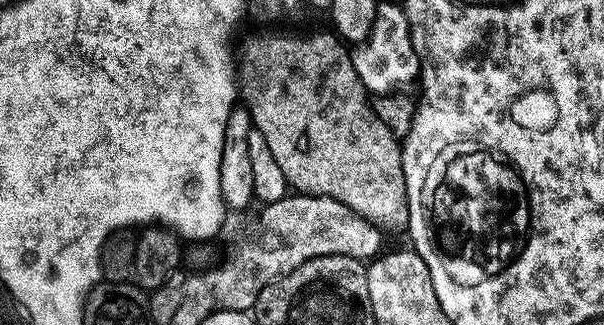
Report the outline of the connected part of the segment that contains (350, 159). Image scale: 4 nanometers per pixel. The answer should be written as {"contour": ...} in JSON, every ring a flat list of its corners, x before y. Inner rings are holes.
{"contour":[[319,33,319,37,255,37,255,41,247,41,244,45,239,45,237,49,237,93,241,98,242,104,251,112,251,123,253,128,257,131,261,131,261,135,265,135,265,143,269,143,269,151,273,151,273,159,277,159,277,167,281,167,281,175,285,175,288,186,290,186,296,194,318,198,330,197,333,201,345,203,357,215,367,218,368,221,371,221,374,225,378,225,379,228,384,231,390,231,390,229,399,229,399,231,403,231,406,230,409,221,409,207,407,206,407,179,409,173,408,170,403,170,403,164,405,164,403,147,400,138,395,137,393,131,389,131,389,127,385,127,385,123,381,123,381,119,377,119,377,111,373,111,373,107,371,106,372,98,369,96,366,87,362,85,362,81,359,78,359,72,355,70,352,54,349,52,349,49,347,53,346,48,348,49,348,46,344,44,338,36,323,37,323,33]]}

